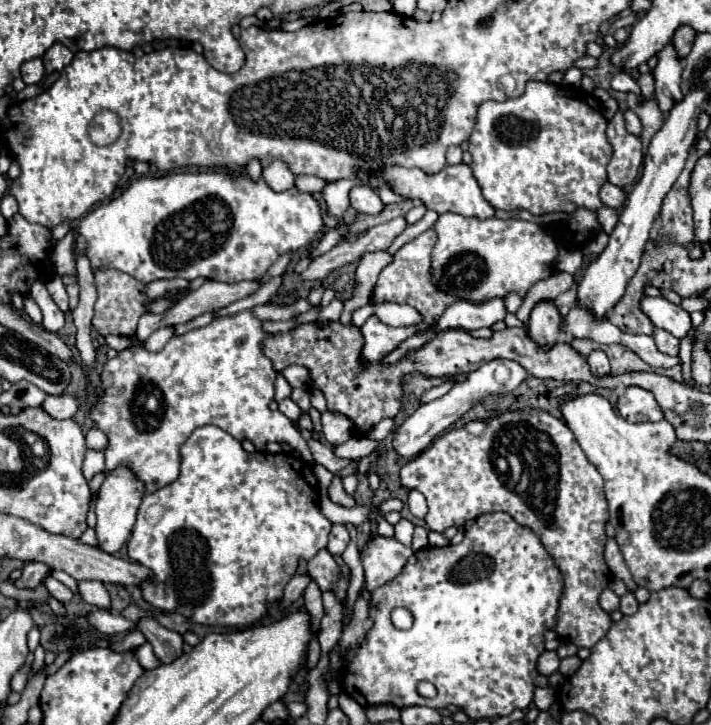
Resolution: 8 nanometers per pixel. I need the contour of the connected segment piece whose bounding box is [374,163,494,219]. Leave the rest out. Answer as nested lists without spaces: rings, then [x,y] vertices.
[[[464,163],[460,165],[446,165],[440,173],[436,175],[426,175],[420,169],[406,169],[406,167],[384,167],[384,171],[374,173],[376,179],[388,183],[394,193],[410,197],[410,199],[420,199],[430,211],[436,213],[460,213],[464,217],[478,217],[478,219],[488,219],[494,217],[494,207],[482,197],[480,187],[472,175],[472,169]]]

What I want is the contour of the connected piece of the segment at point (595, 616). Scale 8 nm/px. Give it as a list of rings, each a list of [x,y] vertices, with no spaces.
[[[538,409],[508,411],[494,419],[470,421],[468,425],[440,435],[424,453],[412,459],[400,471],[402,485],[418,489],[428,501],[428,513],[424,517],[426,529],[442,533],[448,527],[462,527],[484,513],[504,511],[516,523],[532,529],[548,555],[554,559],[562,573],[564,589],[558,603],[558,615],[554,631],[578,647],[592,649],[610,629],[610,615],[600,609],[598,597],[608,587],[612,573],[604,561],[608,503],[604,497],[604,481],[598,469],[586,459],[574,433],[564,421]]]

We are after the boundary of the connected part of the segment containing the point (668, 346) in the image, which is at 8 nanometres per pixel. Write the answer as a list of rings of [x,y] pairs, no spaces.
[[[654,326],[652,337],[660,353],[666,353],[666,355],[678,355],[680,341],[678,341],[676,337],[672,337],[668,331],[664,331],[664,329]]]

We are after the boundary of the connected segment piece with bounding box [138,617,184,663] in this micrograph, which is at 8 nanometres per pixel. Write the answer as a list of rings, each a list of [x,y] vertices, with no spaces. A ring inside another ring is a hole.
[[[152,617],[140,619],[138,629],[144,633],[148,643],[152,643],[160,663],[172,663],[174,659],[178,659],[178,655],[182,655],[182,645],[184,645],[182,637],[176,631],[162,627],[156,619]]]

